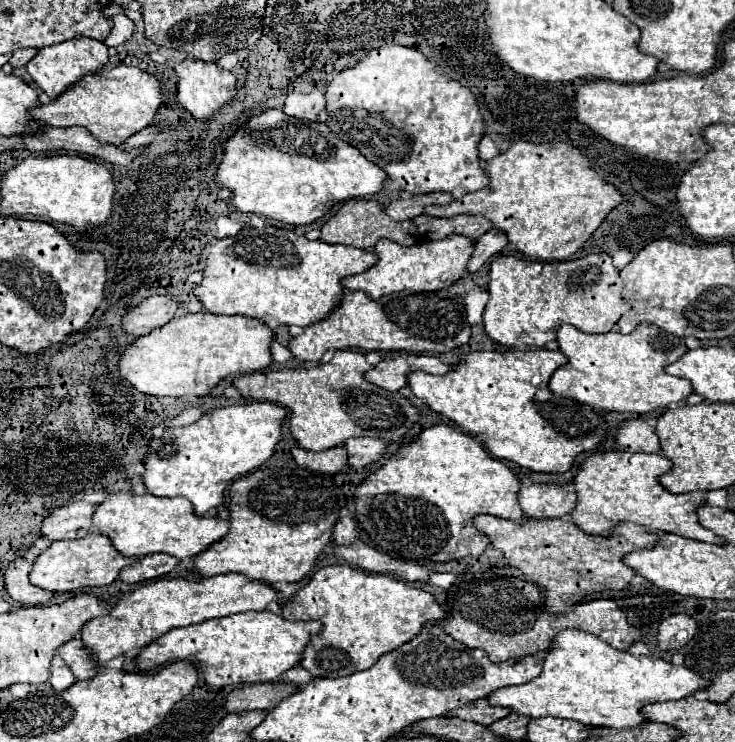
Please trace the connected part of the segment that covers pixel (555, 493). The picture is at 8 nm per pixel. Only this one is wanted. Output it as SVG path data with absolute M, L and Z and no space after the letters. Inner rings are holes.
M528 484L520 488L518 502L528 518L564 518L576 506L576 492L556 484Z

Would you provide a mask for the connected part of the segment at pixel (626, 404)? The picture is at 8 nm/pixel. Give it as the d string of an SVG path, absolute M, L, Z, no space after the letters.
M642 322L632 334L610 330L606 334L586 334L564 324L558 330L560 352L568 356L568 364L558 368L550 380L554 394L584 402L592 408L614 412L646 414L656 408L666 408L672 402L686 400L694 390L688 380L666 374L666 366L688 352L684 338L666 334L654 324Z

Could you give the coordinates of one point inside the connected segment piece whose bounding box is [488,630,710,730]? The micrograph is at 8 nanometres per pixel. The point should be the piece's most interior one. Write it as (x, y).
(584, 679)

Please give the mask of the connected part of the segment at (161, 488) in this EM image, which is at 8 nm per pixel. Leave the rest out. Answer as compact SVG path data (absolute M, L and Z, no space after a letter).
M252 402L212 410L184 428L168 428L156 442L156 448L146 454L144 484L148 492L162 498L184 496L200 516L210 508L222 506L228 486L258 470L274 454L276 444L282 438L284 418L284 406Z

